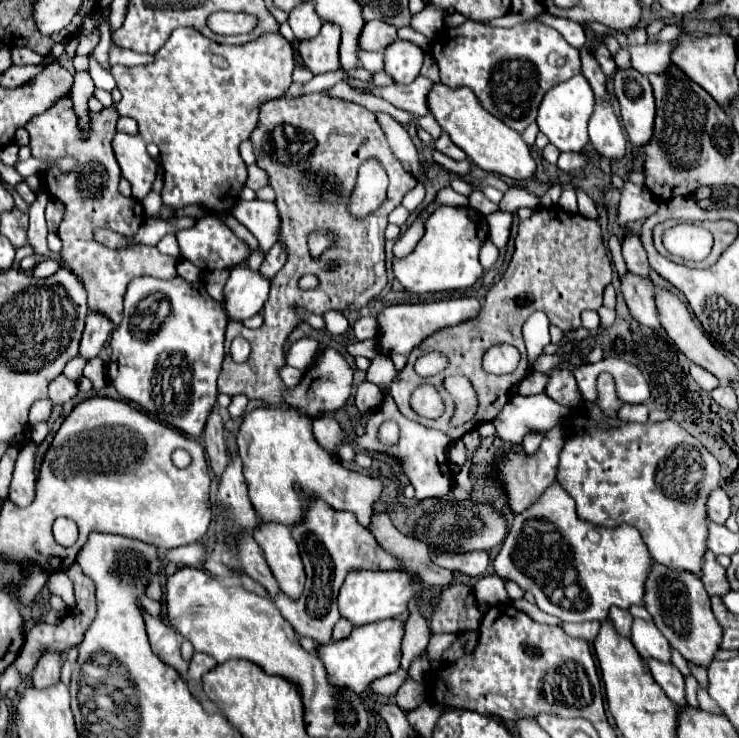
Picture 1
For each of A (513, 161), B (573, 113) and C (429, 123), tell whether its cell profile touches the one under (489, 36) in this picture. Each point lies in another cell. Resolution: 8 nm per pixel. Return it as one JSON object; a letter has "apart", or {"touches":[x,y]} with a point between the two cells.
{"A":{"touches":[482,105]},"B":{"touches":[549,89]},"C":"apart"}

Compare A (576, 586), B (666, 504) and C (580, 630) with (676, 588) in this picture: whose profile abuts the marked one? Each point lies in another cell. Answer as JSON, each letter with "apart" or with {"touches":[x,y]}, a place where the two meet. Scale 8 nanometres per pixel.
{"A":{"touches":[644,584]},"B":{"touches":[677,570]},"C":"apart"}

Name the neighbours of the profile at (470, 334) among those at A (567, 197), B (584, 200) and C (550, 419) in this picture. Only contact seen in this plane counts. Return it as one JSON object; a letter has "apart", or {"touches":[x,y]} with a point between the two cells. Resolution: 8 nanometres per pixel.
{"A":{"touches":[566,209]},"B":{"touches":[587,217]},"C":{"touches":[503,408]}}

